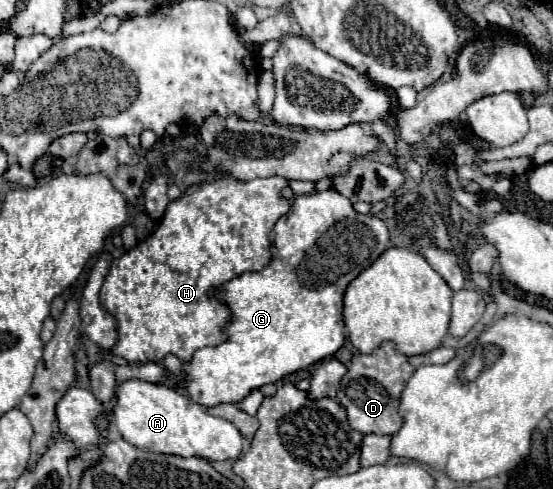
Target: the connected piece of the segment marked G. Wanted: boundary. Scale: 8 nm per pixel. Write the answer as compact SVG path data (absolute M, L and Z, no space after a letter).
M336 190L296 196L290 212L282 216L274 226L272 260L268 262L268 266L258 272L242 272L240 276L216 288L214 296L230 310L230 320L222 326L226 340L218 346L196 350L190 362L182 364L184 380L178 386L188 390L190 398L206 408L224 402L236 404L252 390L264 384L274 384L284 376L308 368L310 364L338 352L344 344L344 290L386 250L388 240L388 228L380 218L354 212L352 202Z

